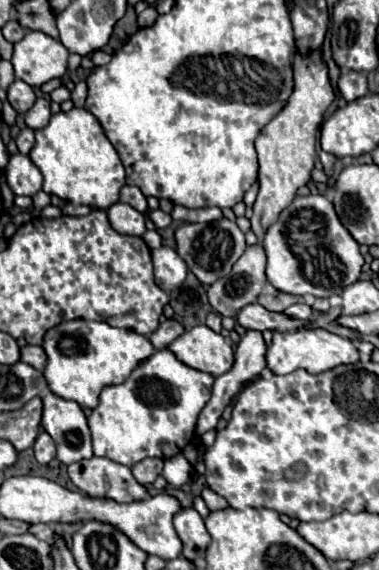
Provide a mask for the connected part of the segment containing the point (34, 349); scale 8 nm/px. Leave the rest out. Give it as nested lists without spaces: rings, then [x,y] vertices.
[[[24,346],[20,348],[22,354],[22,362],[34,366],[36,370],[42,370],[42,366],[46,366],[46,352],[42,350],[42,346]]]

